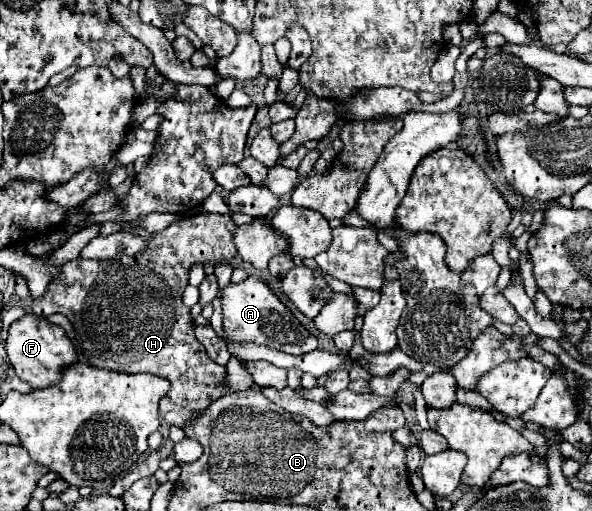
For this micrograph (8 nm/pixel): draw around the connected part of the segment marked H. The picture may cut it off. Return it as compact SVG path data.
M201 212L153 234L147 252L139 256L65 262L47 292L33 300L33 312L39 318L55 312L67 316L75 330L77 350L89 364L127 374L151 372L169 380L171 390L161 400L161 416L167 424L183 426L195 412L231 392L225 384L227 368L215 364L195 338L191 312L181 302L181 294L191 264L233 260L235 230L229 216Z

